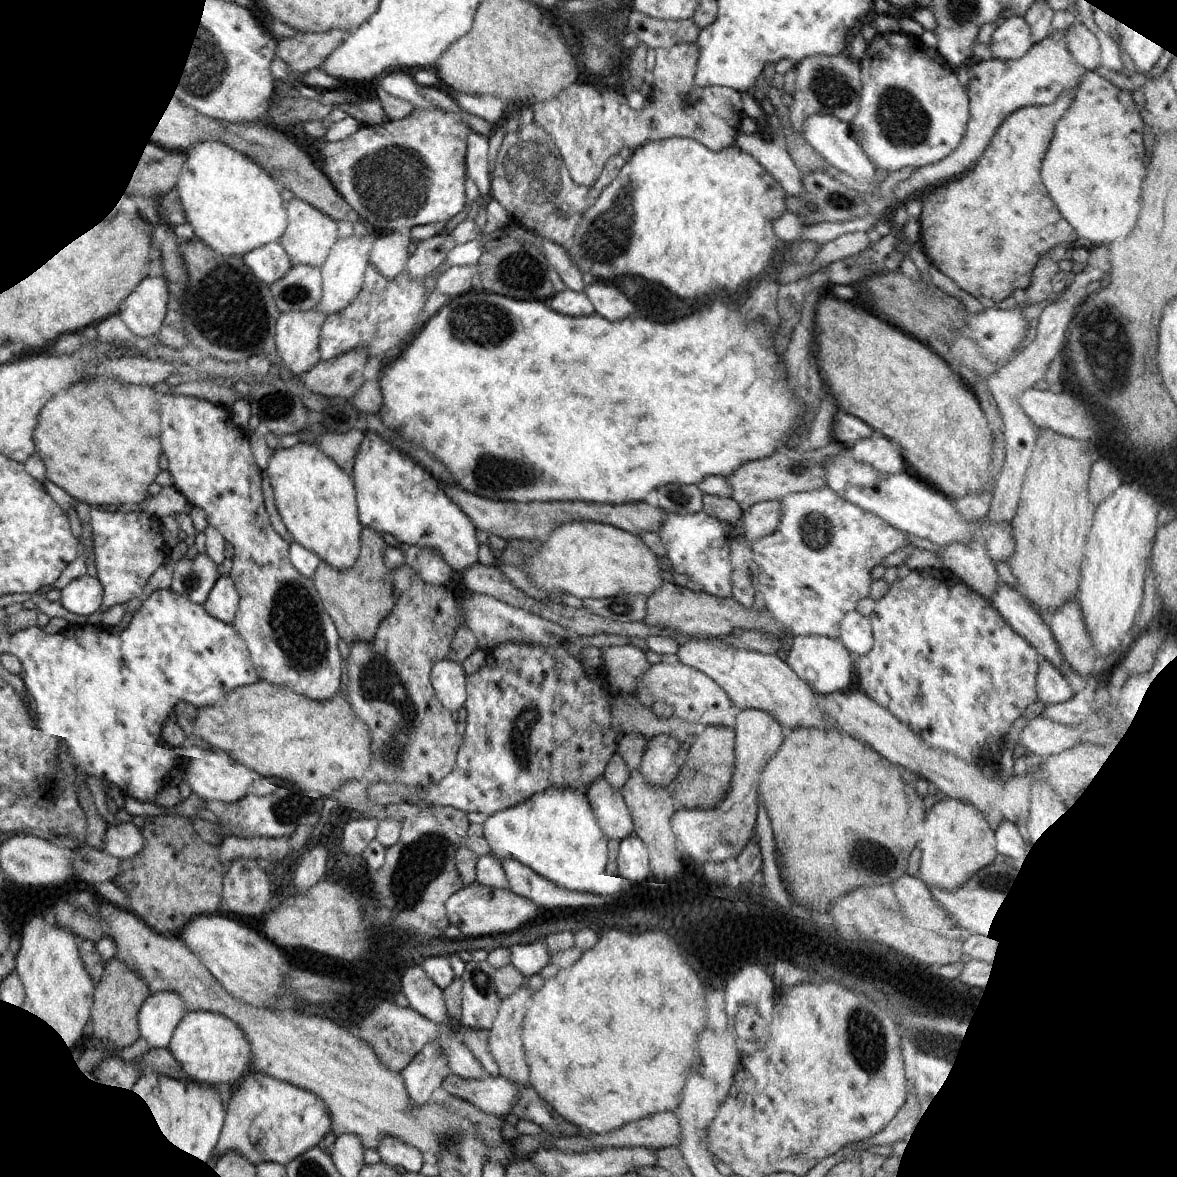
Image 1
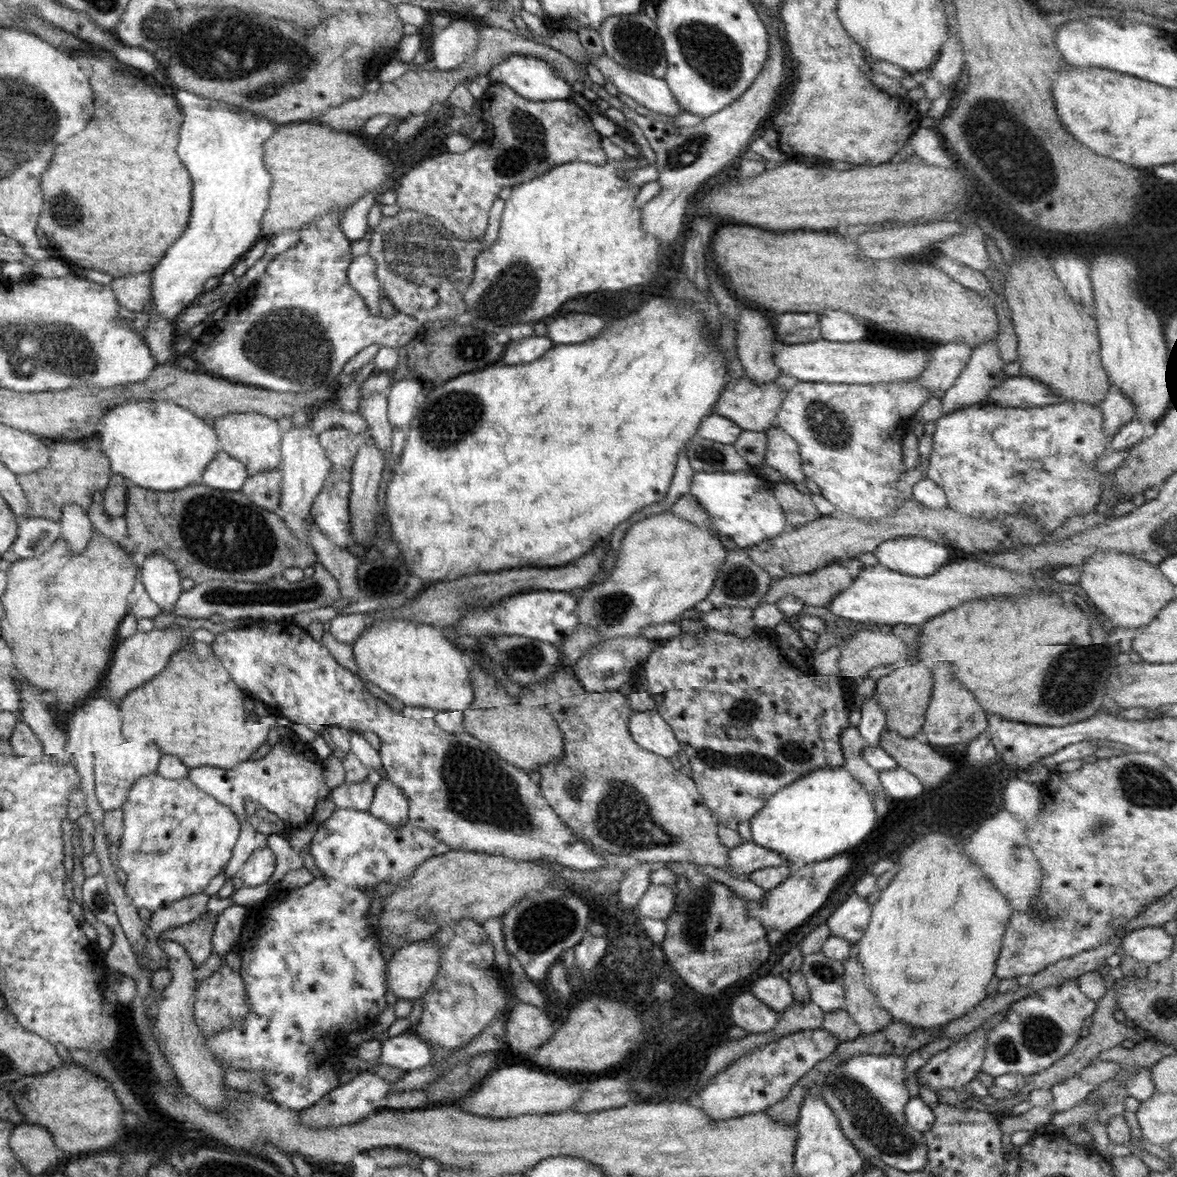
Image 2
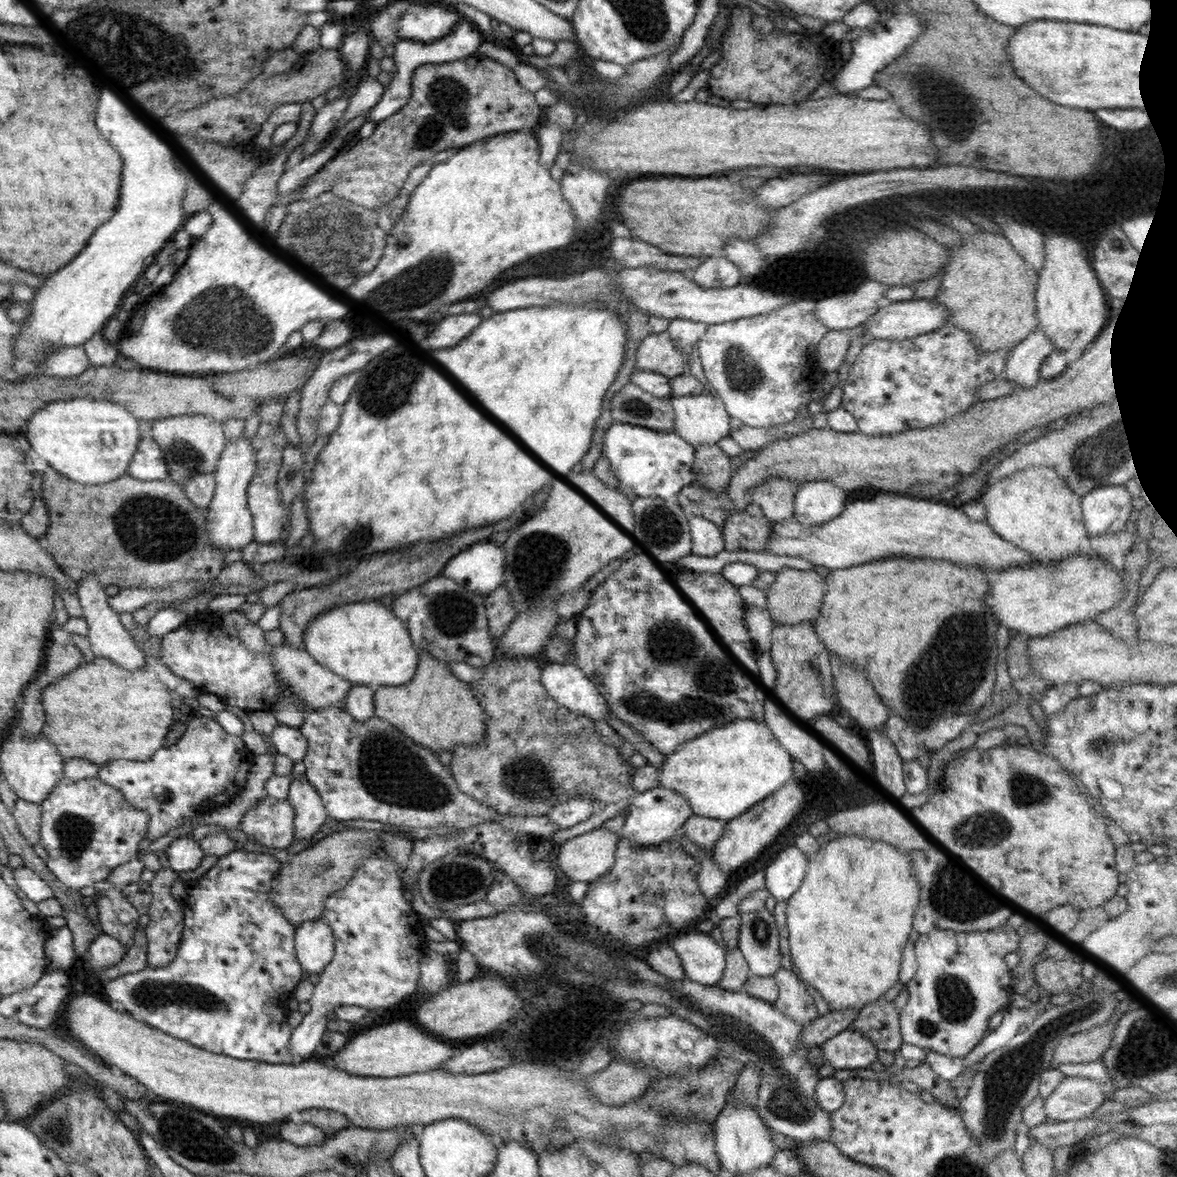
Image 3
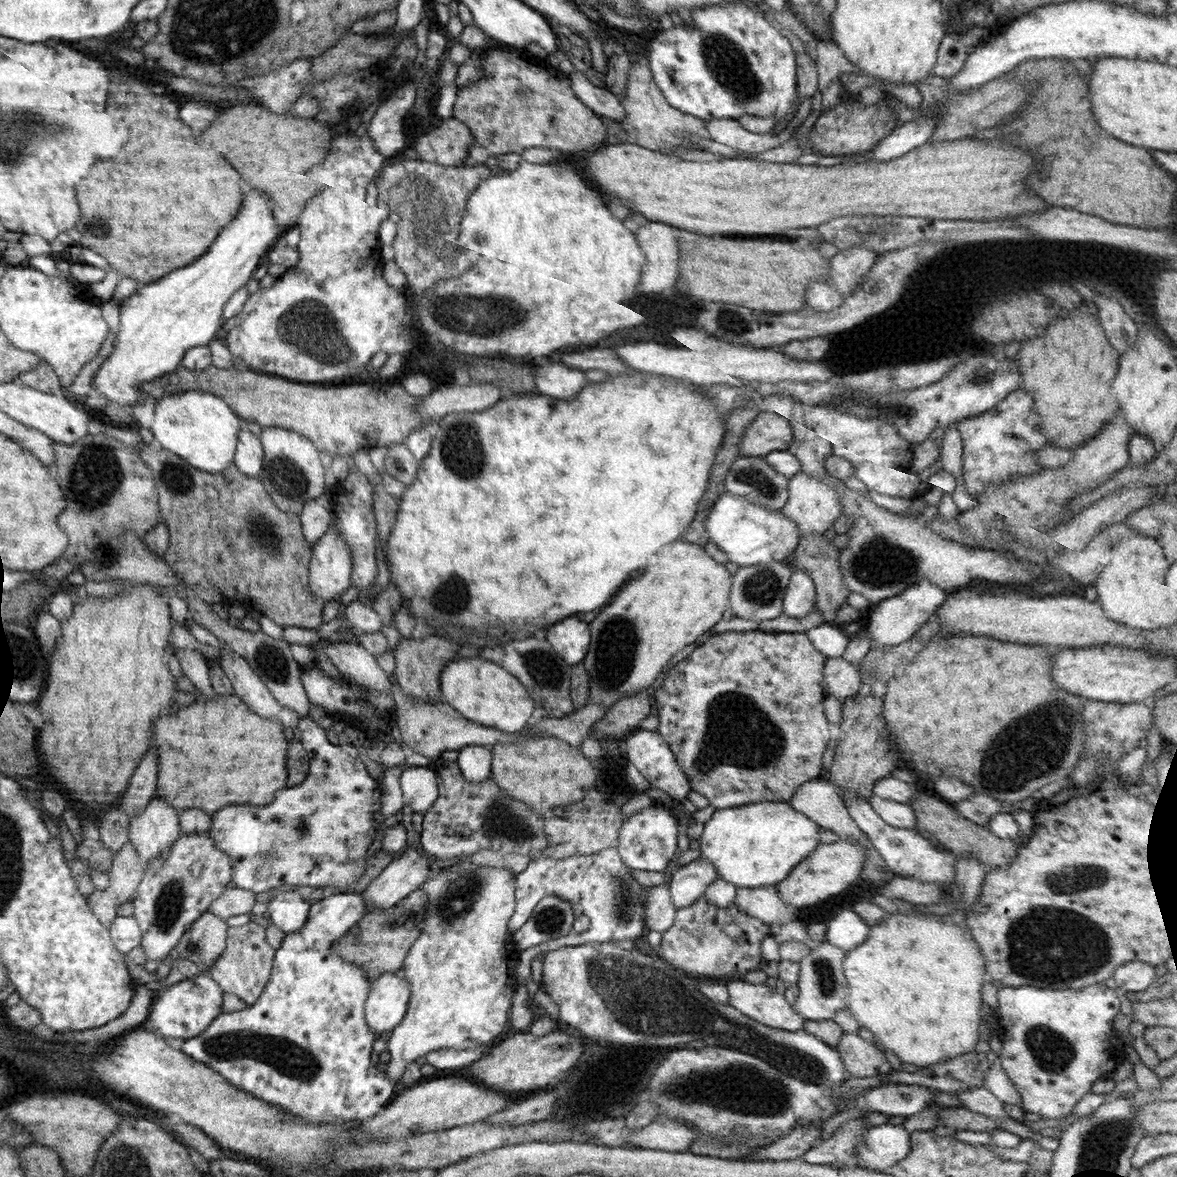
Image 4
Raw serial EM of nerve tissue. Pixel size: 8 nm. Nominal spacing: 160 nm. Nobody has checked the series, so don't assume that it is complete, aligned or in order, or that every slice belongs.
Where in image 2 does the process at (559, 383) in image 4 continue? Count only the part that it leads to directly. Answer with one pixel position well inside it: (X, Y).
(525, 351)

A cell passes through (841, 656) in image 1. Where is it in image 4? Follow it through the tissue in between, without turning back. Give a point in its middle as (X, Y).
(892, 621)

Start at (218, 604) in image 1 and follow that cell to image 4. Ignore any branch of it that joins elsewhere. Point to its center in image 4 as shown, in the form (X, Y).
(407, 874)

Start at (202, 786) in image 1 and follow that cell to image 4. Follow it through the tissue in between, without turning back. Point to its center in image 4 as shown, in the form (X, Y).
(389, 1001)

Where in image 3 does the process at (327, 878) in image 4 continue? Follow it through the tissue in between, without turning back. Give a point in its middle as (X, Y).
(208, 769)

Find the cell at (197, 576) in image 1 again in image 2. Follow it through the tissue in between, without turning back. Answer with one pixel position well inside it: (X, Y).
(359, 798)

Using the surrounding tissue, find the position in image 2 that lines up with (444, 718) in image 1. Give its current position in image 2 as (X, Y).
(658, 761)

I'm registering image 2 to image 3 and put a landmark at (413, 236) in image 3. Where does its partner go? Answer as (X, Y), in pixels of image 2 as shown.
(493, 258)

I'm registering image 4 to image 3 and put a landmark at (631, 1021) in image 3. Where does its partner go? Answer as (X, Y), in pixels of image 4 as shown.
(697, 1056)

